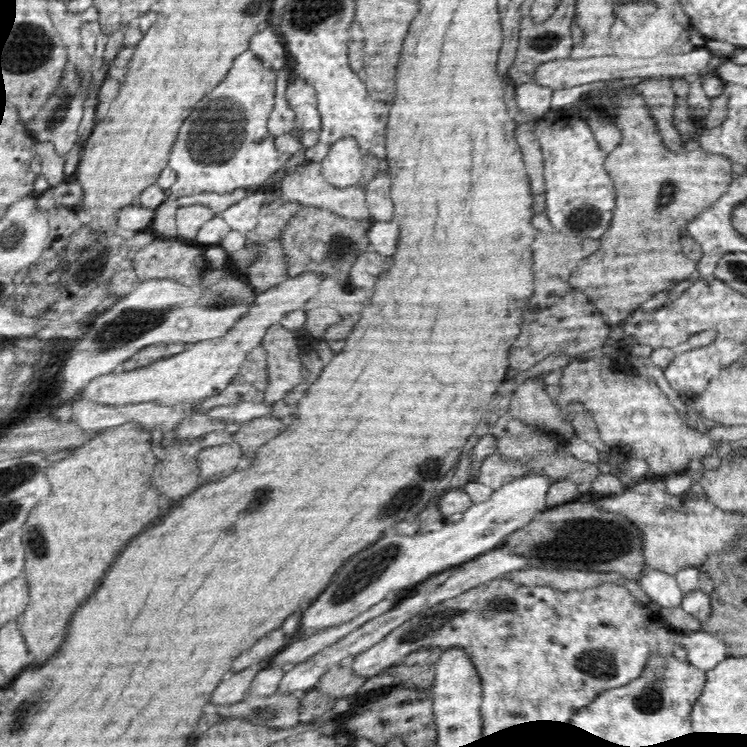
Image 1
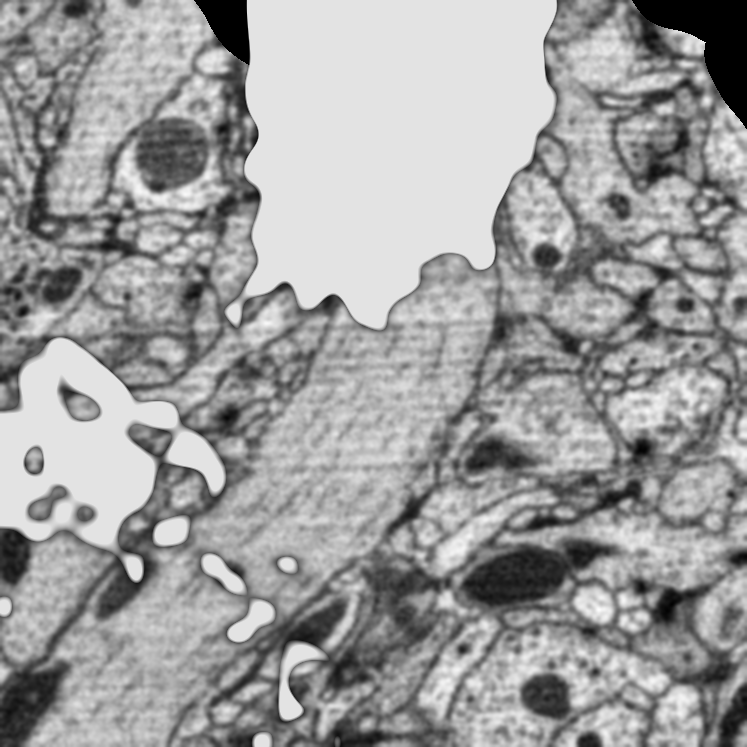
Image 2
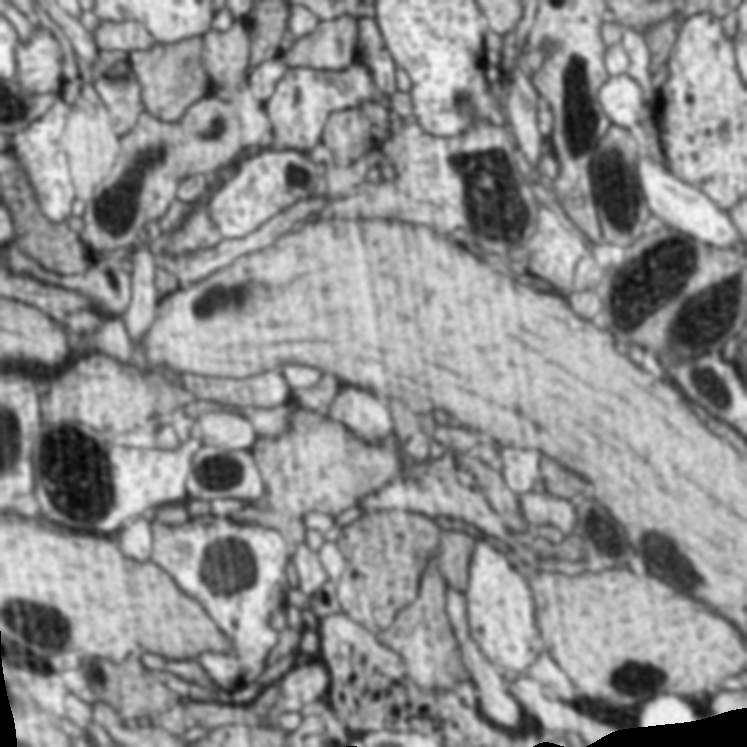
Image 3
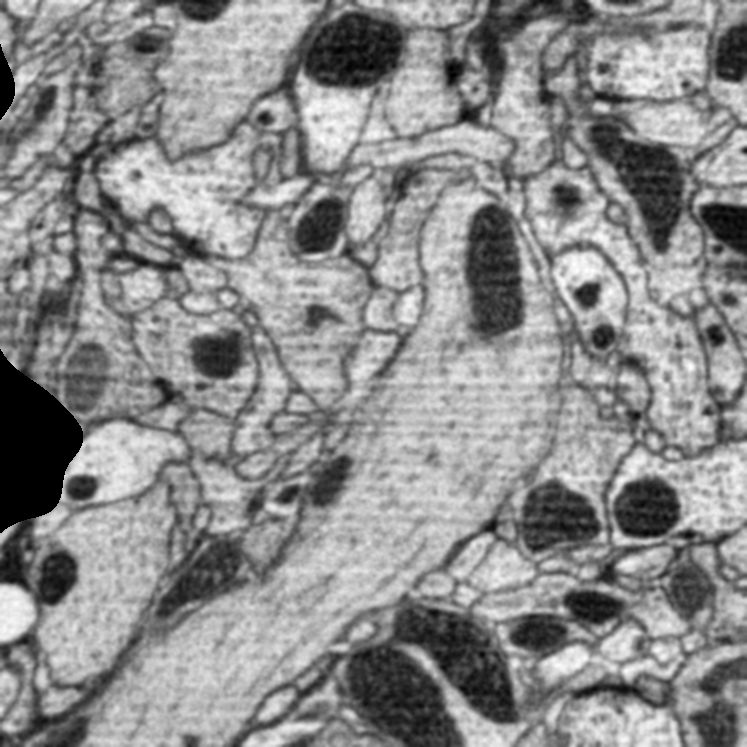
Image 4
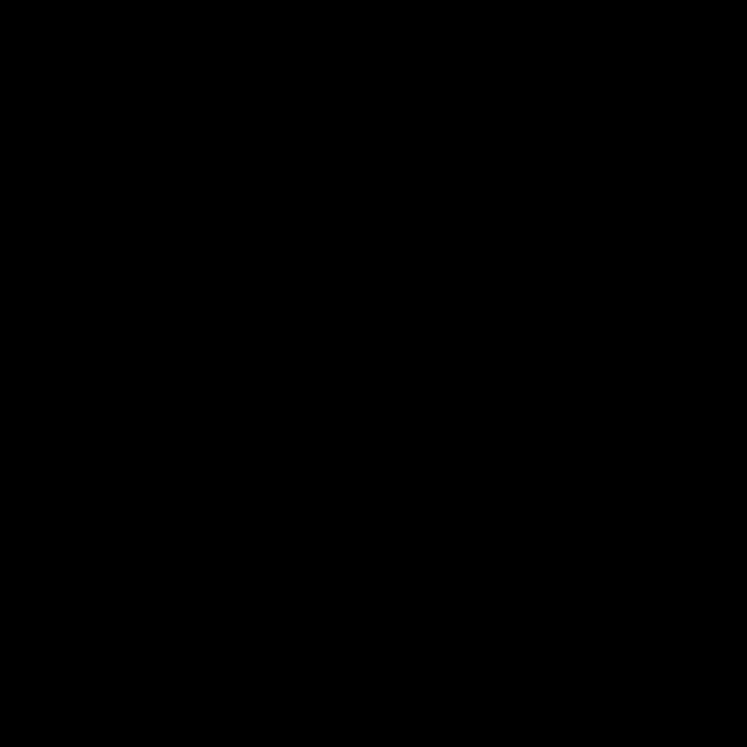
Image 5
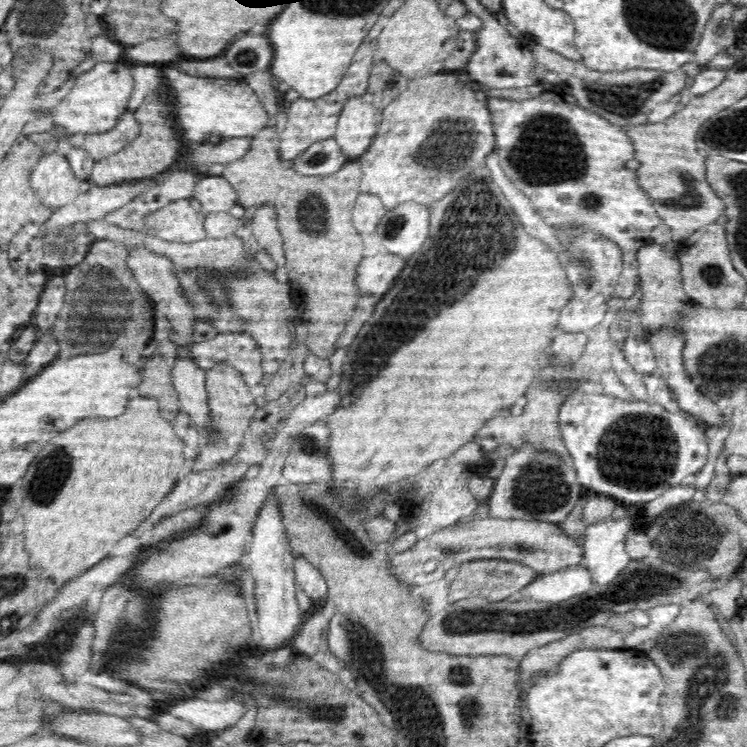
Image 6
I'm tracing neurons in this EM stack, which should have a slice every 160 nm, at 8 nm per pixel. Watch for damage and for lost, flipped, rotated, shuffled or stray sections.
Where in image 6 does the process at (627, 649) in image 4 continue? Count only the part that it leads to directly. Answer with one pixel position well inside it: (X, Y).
(604, 555)

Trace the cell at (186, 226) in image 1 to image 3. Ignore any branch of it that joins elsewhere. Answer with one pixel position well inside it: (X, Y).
(311, 575)

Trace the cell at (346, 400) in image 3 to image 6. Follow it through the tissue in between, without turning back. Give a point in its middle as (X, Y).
(376, 275)

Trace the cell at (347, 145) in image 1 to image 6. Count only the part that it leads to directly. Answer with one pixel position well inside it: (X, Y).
(355, 132)

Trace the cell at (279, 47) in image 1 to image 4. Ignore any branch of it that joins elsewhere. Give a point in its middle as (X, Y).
(270, 113)

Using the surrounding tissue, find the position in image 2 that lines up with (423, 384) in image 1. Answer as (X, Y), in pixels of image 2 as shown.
(384, 408)

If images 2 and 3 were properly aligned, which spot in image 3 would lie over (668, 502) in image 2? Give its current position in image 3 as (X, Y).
(520, 32)

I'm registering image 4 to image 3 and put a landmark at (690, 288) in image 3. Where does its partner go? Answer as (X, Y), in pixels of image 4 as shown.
(448, 693)

